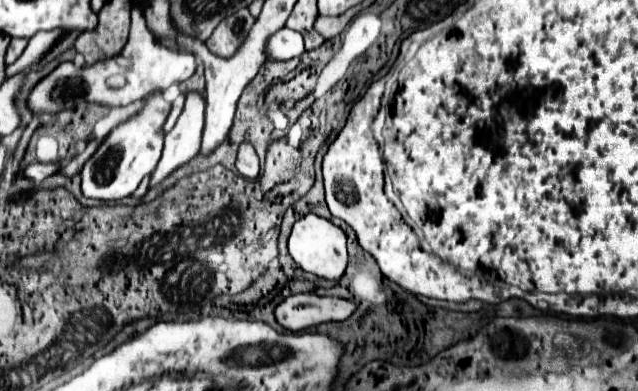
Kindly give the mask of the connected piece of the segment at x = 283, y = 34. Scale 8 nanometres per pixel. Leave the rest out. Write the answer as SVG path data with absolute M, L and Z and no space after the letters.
M281 27L277 33L273 33L265 41L265 57L269 61L289 61L289 59L301 55L303 51L305 51L305 47L303 47L301 33L289 29L289 27Z

